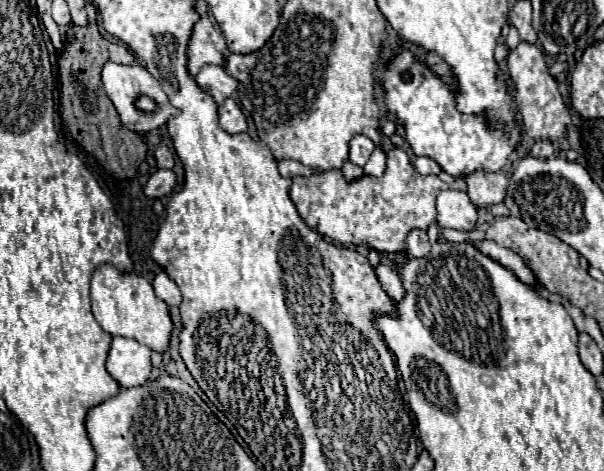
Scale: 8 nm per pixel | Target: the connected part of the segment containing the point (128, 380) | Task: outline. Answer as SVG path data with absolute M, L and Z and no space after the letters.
M114 337L106 369L122 387L144 385L152 369L150 349L128 337Z

